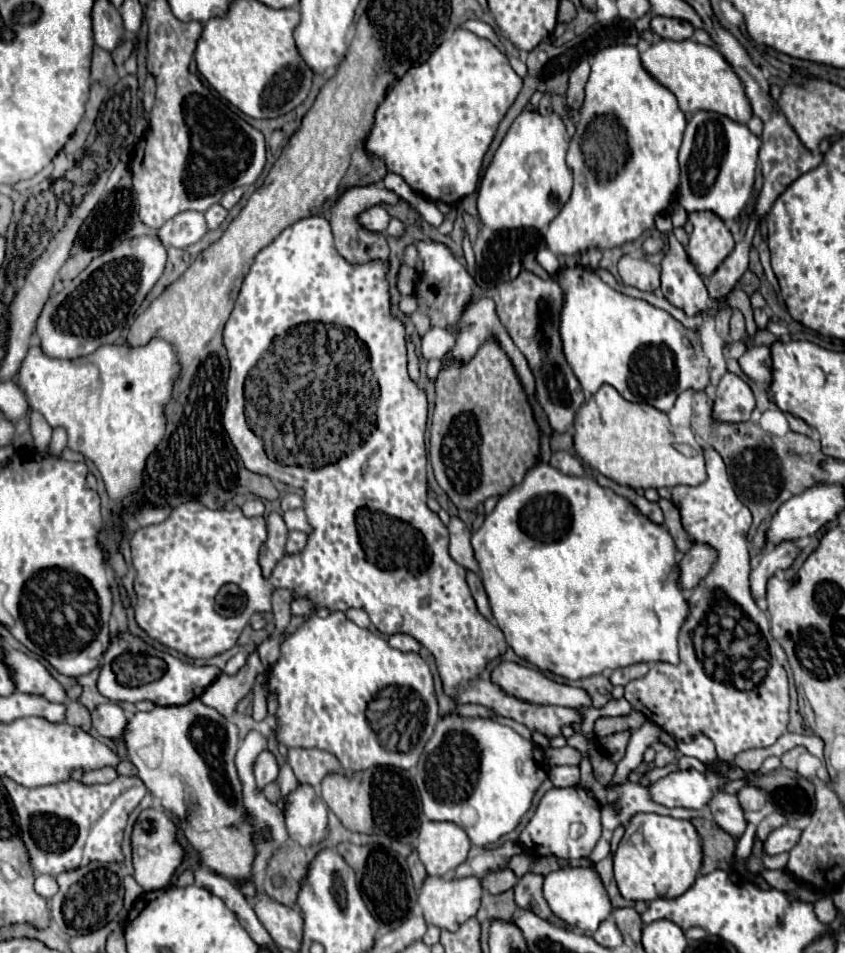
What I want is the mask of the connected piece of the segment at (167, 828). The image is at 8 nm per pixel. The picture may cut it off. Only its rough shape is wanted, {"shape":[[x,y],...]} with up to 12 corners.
{"shape":[[161,808],[139,814],[131,834],[133,878],[167,888],[187,854]]}

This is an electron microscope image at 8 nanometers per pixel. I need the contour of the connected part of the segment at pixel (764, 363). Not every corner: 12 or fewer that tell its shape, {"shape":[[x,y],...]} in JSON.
{"shape":[[747,344],[739,366],[751,380],[771,380],[769,348]]}

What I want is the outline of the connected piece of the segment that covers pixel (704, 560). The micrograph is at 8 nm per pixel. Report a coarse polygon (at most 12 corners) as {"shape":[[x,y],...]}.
{"shape":[[693,544],[679,562],[681,588],[695,588],[709,574],[717,552]]}

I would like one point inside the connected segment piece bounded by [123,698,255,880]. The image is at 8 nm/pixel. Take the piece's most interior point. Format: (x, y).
(195, 779)

